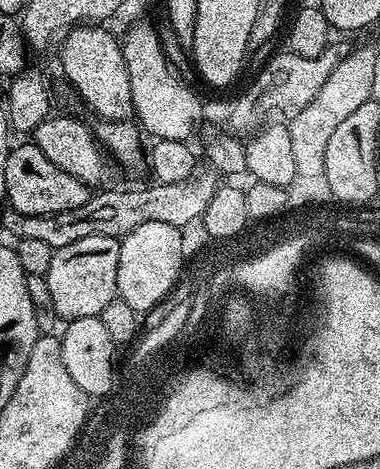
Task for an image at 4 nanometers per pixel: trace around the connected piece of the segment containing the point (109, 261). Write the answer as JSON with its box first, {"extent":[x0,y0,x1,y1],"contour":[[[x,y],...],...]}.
{"extent":[45,235,120,319],"contour":[[[87,235],[87,239],[75,239],[75,243],[67,243],[67,247],[53,250],[51,267],[45,272],[47,287],[51,287],[51,303],[55,303],[55,311],[59,311],[62,319],[75,317],[100,317],[103,307],[111,303],[117,296],[117,276],[119,275],[120,240],[107,235]]]}

